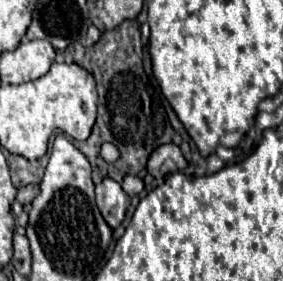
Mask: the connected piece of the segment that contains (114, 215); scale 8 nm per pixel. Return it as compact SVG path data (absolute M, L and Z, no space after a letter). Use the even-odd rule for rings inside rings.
M105 178L101 184L97 184L95 194L97 194L97 208L101 210L105 222L111 228L117 228L125 218L129 196L123 192L121 184L111 178Z

